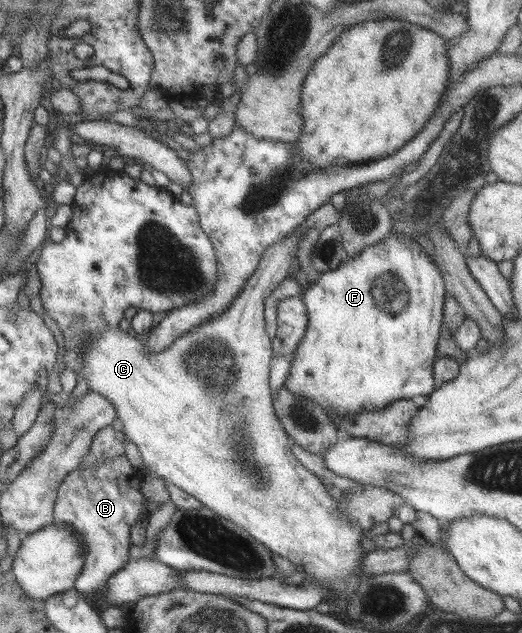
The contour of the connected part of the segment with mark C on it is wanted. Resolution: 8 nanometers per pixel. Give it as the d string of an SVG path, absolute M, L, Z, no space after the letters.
M294 229L288 236L284 236L282 240L276 241L272 246L268 246L268 250L262 252L260 262L256 266L256 270L250 273L244 288L238 293L234 302L220 315L204 323L200 327L188 330L188 332L176 337L170 346L164 350L149 352L143 344L135 337L133 333L127 331L124 333L117 327L114 330L107 328L101 330L93 336L89 336L83 342L83 350L80 352L82 358L82 376L88 383L92 392L100 394L107 401L111 402L116 416L122 423L122 431L126 433L127 439L136 445L141 454L143 466L148 468L152 473L157 474L161 479L167 480L170 484L174 484L182 489L186 494L193 496L204 507L214 511L218 516L227 518L230 522L241 526L248 534L251 534L258 542L261 542L274 554L286 558L288 562L292 562L294 566L300 566L302 573L307 577L309 582L329 582L330 594L338 594L338 596L352 596L353 592L359 586L357 568L359 568L360 559L363 557L360 540L363 538L363 530L351 521L340 509L338 502L328 494L326 487L317 476L314 476L308 469L302 466L291 453L290 445L292 439L285 433L281 423L276 418L272 396L269 389L269 365L272 357L271 340L264 331L264 321L262 318L262 306L264 300L271 292L286 278L286 274L290 272L290 265L294 259L294 251L297 251L298 242L302 241L303 234Z

